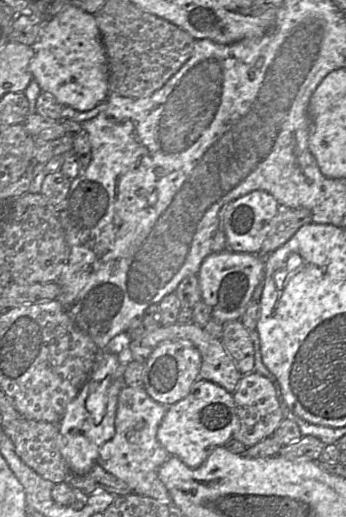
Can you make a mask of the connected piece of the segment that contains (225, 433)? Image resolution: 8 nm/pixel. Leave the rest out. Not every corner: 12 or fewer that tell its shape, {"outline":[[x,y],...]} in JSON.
{"outline":[[198,378],[157,440],[195,469],[236,426],[233,395]]}

